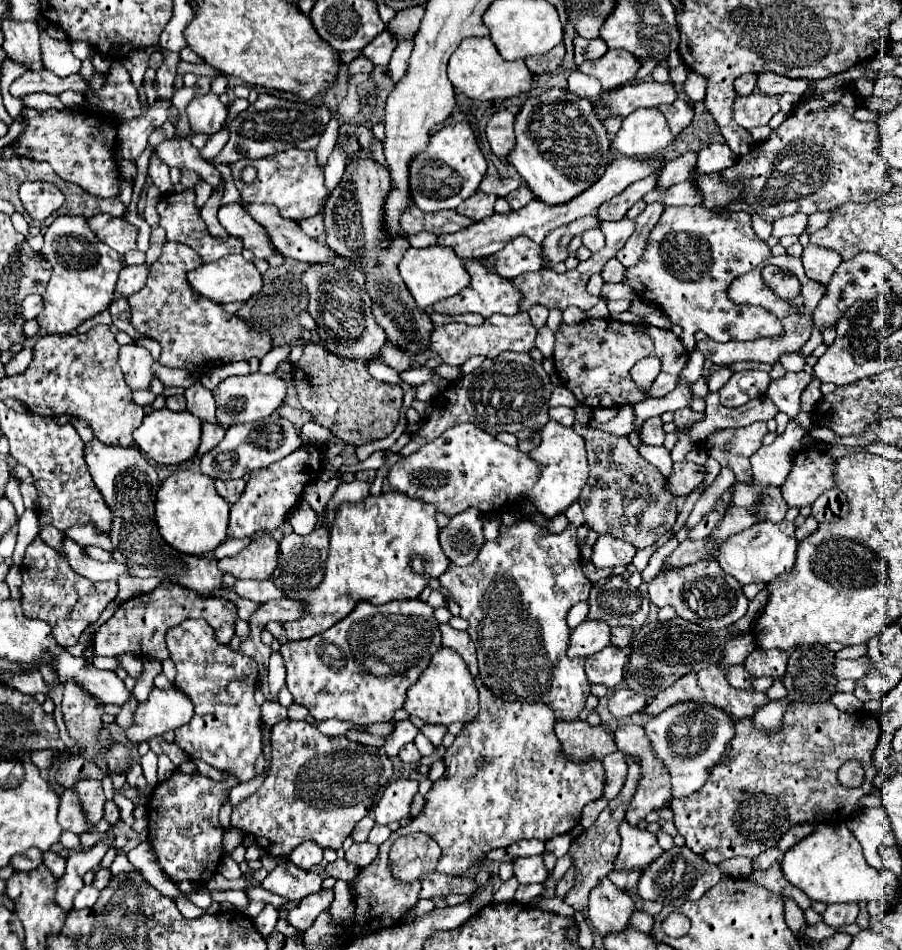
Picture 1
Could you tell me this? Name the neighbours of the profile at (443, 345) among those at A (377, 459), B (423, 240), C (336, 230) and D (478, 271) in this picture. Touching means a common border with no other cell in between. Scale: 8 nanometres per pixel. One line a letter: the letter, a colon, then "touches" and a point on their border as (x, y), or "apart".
A: apart
B: apart
C: touches (428, 342)
D: touches (502, 314)

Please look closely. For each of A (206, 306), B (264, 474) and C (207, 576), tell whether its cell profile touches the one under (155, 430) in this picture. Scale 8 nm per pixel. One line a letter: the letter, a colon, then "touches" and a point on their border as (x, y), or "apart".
A: apart
B: apart
C: touches (144, 454)

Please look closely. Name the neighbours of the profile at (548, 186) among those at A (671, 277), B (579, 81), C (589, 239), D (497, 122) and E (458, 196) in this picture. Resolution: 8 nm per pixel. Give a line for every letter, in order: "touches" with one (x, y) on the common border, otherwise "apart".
A: apart
B: touches (578, 96)
C: apart
D: touches (515, 138)
E: apart

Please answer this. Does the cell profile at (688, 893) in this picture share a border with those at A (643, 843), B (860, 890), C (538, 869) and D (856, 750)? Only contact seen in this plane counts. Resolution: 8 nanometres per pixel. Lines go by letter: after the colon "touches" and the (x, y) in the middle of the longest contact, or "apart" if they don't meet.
A: touches (652, 862)
B: apart
C: apart
D: touches (699, 855)

